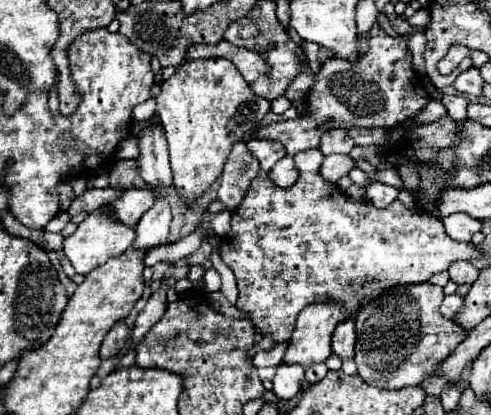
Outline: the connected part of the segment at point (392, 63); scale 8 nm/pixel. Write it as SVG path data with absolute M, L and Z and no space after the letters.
M374 25L370 31L370 51L356 63L342 59L328 59L322 63L318 81L312 85L308 115L294 121L272 123L260 129L254 137L280 141L288 149L288 155L296 155L318 148L324 131L328 129L350 129L352 125L394 129L408 119L414 119L430 101L422 83L414 83L414 79L418 79L418 75L412 69L406 43L386 35L380 25Z

